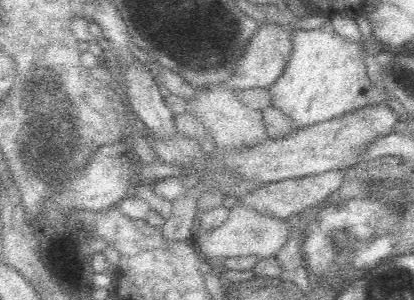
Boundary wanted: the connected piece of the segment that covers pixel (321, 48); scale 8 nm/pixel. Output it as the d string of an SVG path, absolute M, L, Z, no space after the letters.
M329 19L319 20L313 29L292 32L292 52L284 72L269 88L271 105L285 111L297 127L321 123L356 109L373 106L377 101L393 97L385 89L373 85L365 67L369 40L353 43L333 30Z

